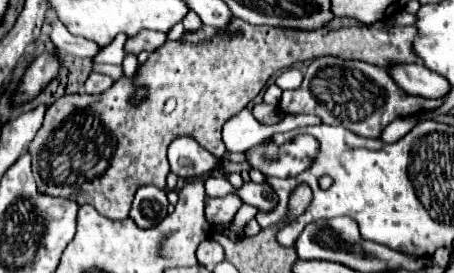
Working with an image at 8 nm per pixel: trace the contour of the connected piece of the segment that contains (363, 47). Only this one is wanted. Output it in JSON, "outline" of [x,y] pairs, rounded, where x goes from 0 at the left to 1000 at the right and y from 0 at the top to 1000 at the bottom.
{"outline":[[[740,62],[718,99],[700,114],[661,114],[661,106],[626,106],[626,99],[559,99],[533,70],[515,70],[502,114],[471,128],[476,143],[449,150],[436,143],[432,121],[405,121],[396,150],[366,150],[352,179],[344,179],[317,238],[308,238],[308,275],[300,311],[322,311],[330,348],[304,392],[282,377],[291,333],[291,297],[269,282],[238,333],[220,348],[141,348],[119,370],[97,429],[93,465],[79,502],[62,531],[62,560],[70,575],[70,634],[79,656],[79,685],[88,707],[106,707],[110,722],[150,722],[172,751],[198,744],[238,802],[278,802],[286,780],[286,751],[295,707],[313,678],[344,678],[366,692],[366,648],[374,634],[374,604],[366,582],[366,546],[388,502],[423,502],[467,568],[489,575],[498,560],[489,516],[489,458],[520,421],[533,392],[542,392],[586,311],[586,297],[608,267],[648,231],[687,223],[692,209],[758,209],[780,223],[802,223],[815,238],[859,245],[877,231],[916,231],[921,209],[907,194],[907,150],[916,136],[916,99],[846,99],[837,92],[802,92],[784,70]]]}

